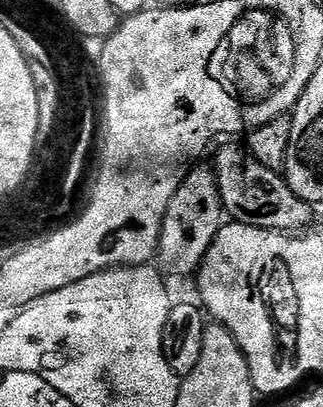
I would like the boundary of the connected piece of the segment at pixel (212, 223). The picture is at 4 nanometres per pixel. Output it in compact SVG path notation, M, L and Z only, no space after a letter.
M209 168L190 169L165 213L159 258L162 258L175 273L192 275L200 267L202 259L205 258L222 225L223 207L216 176Z

